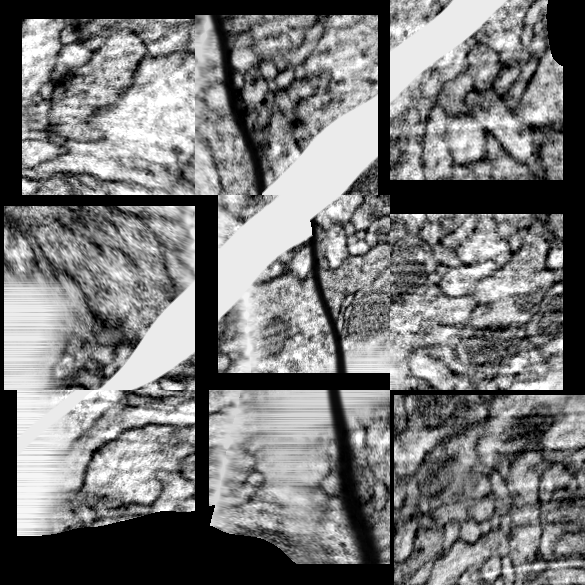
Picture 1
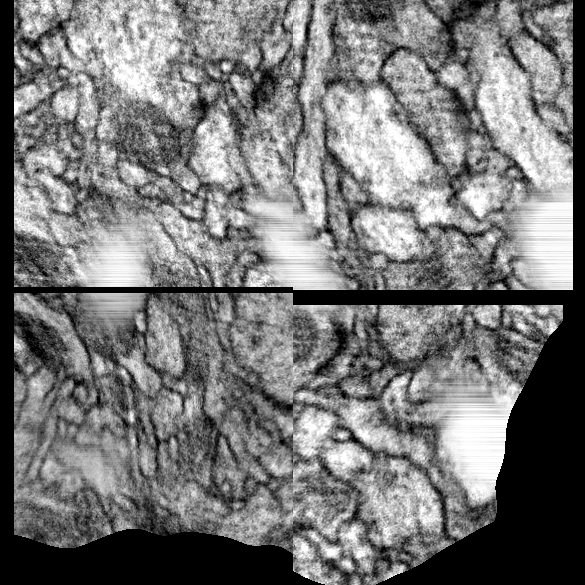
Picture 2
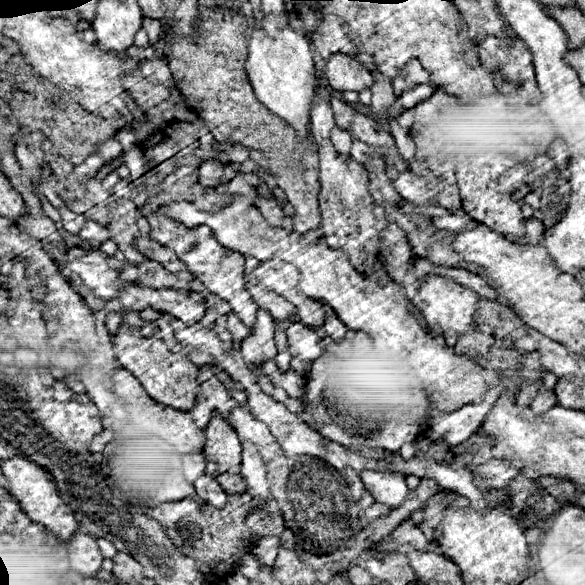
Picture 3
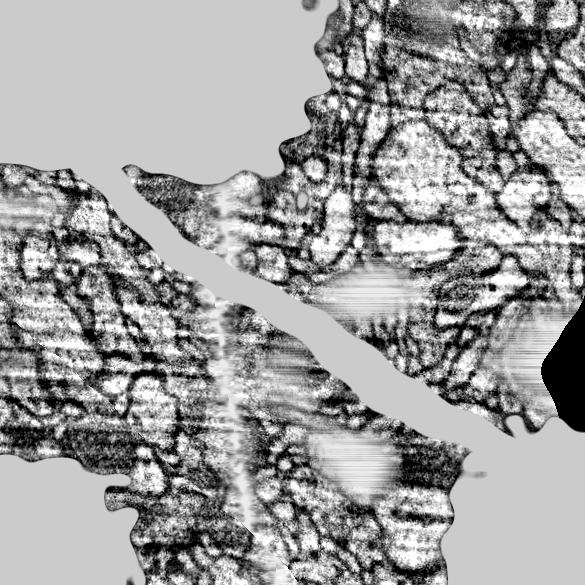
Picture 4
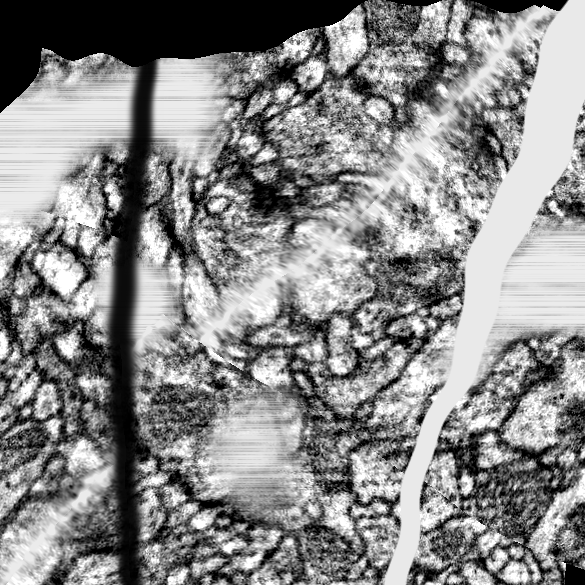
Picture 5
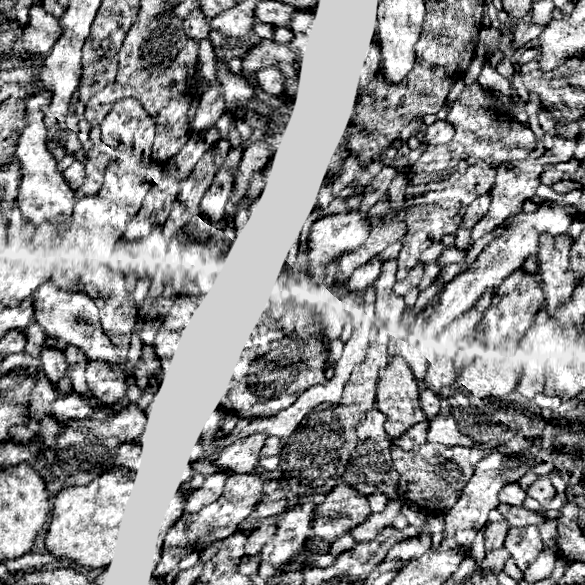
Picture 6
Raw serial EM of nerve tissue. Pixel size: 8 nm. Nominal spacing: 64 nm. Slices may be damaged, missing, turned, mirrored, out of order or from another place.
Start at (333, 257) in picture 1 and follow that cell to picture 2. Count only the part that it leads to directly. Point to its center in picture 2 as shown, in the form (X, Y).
(216, 217)

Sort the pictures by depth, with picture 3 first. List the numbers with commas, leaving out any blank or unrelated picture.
3, 6, 4, 5, 2, 1

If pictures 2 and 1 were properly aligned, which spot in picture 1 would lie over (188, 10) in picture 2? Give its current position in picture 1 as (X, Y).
(313, 19)

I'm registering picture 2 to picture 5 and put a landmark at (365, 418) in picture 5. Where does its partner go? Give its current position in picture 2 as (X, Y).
(200, 275)

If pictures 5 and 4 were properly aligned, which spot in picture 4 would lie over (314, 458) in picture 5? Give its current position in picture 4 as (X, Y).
(203, 411)

